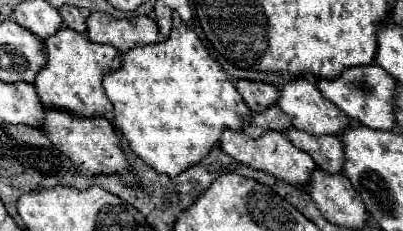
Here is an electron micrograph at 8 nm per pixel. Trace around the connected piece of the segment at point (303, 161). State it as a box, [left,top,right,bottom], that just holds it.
[219,128,317,186]

